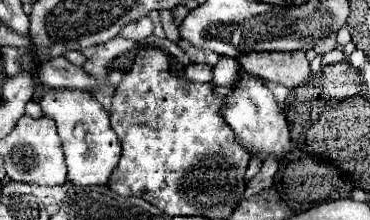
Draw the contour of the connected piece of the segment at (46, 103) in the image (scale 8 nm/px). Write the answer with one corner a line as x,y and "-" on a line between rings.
52,89
50,93
44,95
40,105
44,109
44,115
52,117
58,125
70,181
80,187
106,185
114,167
120,161
122,147
120,147
120,141
118,141
114,129
110,127
110,115
102,109
98,99
94,99
94,95
88,91

